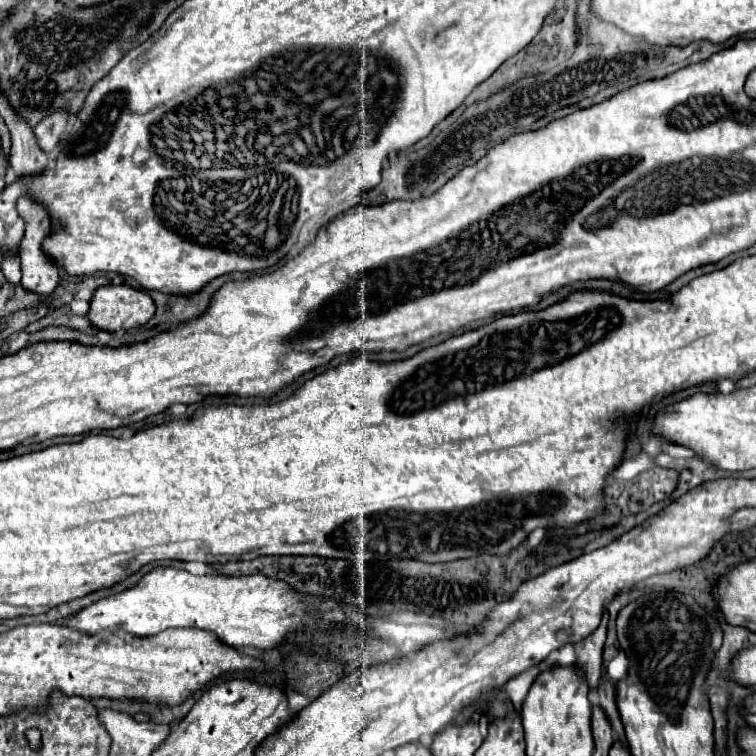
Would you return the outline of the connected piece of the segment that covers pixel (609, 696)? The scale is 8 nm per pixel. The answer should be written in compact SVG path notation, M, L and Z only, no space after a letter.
M603 677L603 681L599 683L599 705L605 711L611 727L613 727L613 731L617 735L617 739L621 743L625 743L625 731L623 731L623 725L621 725L617 703L615 703L615 687L609 683L607 677Z

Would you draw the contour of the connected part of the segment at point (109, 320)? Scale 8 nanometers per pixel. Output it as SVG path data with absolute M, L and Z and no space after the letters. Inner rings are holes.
M105 285L93 293L89 321L97 329L119 331L143 325L155 315L155 303L143 289L129 285Z

